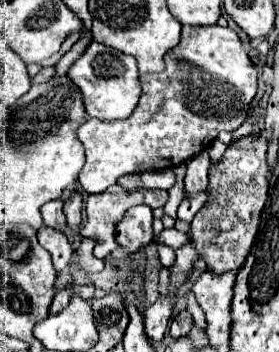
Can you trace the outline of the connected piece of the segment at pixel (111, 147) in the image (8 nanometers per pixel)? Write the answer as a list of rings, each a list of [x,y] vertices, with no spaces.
[[[184,25],[180,43],[176,45],[176,49],[166,53],[164,63],[166,69],[162,73],[150,73],[140,77],[142,97],[132,117],[128,117],[126,121],[88,119],[82,127],[78,127],[76,137],[86,151],[86,165],[82,167],[78,181],[88,195],[104,193],[118,181],[118,177],[122,177],[122,173],[178,167],[190,157],[196,157],[200,151],[208,149],[208,145],[216,139],[220,131],[234,131],[248,119],[250,103],[258,91],[258,73],[236,31],[220,25],[198,29]]]

